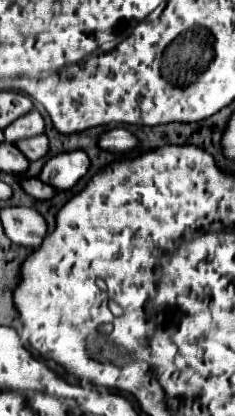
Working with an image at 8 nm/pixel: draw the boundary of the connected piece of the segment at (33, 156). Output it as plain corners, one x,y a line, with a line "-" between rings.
36,135
36,137
30,137
26,141
18,141
16,147
30,159
30,161
36,161
36,159
42,159
46,153
48,153
48,137
46,135

